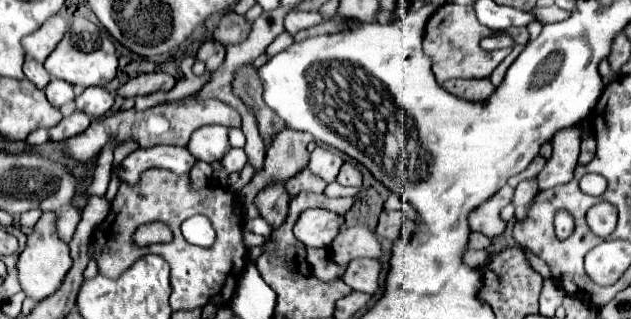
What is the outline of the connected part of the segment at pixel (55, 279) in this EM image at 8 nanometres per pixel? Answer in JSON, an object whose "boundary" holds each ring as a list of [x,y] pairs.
{"boundary":[[[43,212],[41,220],[35,224],[33,236],[27,236],[27,246],[19,254],[19,260],[17,260],[17,278],[25,296],[35,302],[49,298],[61,288],[63,278],[67,276],[69,268],[71,268],[69,248],[63,242],[59,242],[55,234],[55,216],[51,212]]]}

